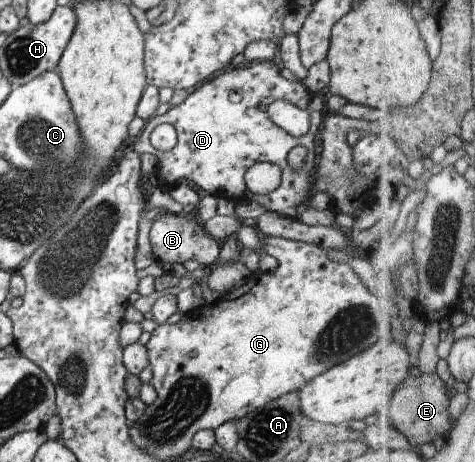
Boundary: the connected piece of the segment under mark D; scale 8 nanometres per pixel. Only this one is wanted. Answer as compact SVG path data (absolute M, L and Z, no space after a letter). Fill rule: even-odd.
M277 59L243 63L219 73L212 81L202 83L181 105L173 107L165 115L154 116L138 135L139 139L133 148L137 154L149 153L159 160L156 168L161 181L159 187L164 190L185 182L202 194L244 202L248 201L247 193L241 191L245 191L247 170L257 162L274 163L281 169L281 191L277 191L277 195L269 195L268 211L291 218L298 217L301 205L308 203L314 194L314 179L318 170L315 137L321 127L321 112L309 112L311 129L301 137L289 135L269 119L267 110L273 101L286 101L306 110L312 97L304 84L287 81L280 70ZM162 124L173 125L178 136L175 148L167 152L156 151L150 145L153 129ZM296 145L307 147L308 154L304 167L294 171L287 162L287 153Z

